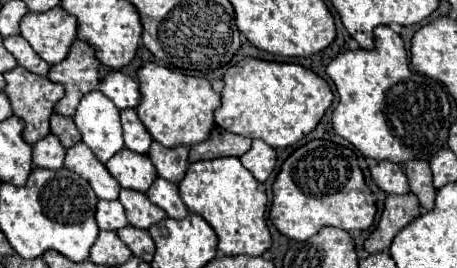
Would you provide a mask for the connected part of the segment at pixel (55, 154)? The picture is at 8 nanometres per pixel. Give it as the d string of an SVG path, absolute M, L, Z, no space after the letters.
M53 134L33 144L33 166L37 168L57 170L63 166L63 158L65 158L65 148Z

